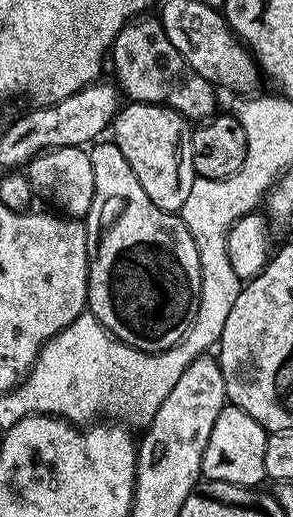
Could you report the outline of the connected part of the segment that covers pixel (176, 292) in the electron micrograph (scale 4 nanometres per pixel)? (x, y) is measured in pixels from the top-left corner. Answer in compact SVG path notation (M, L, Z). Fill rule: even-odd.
M96 142L87 149L90 158L90 167L94 169L94 202L90 202L90 210L86 217L86 227L88 230L88 306L87 311L92 312L94 318L102 324L110 335L116 337L126 346L134 347L138 351L144 352L164 352L170 350L178 343L191 329L194 322L195 311L199 304L199 260L197 247L194 238L191 237L190 230L186 230L186 222L175 212L167 212L154 202L150 202L150 194L142 190L142 182L134 175L134 170L130 170L130 162L126 162L122 150L115 142Z

